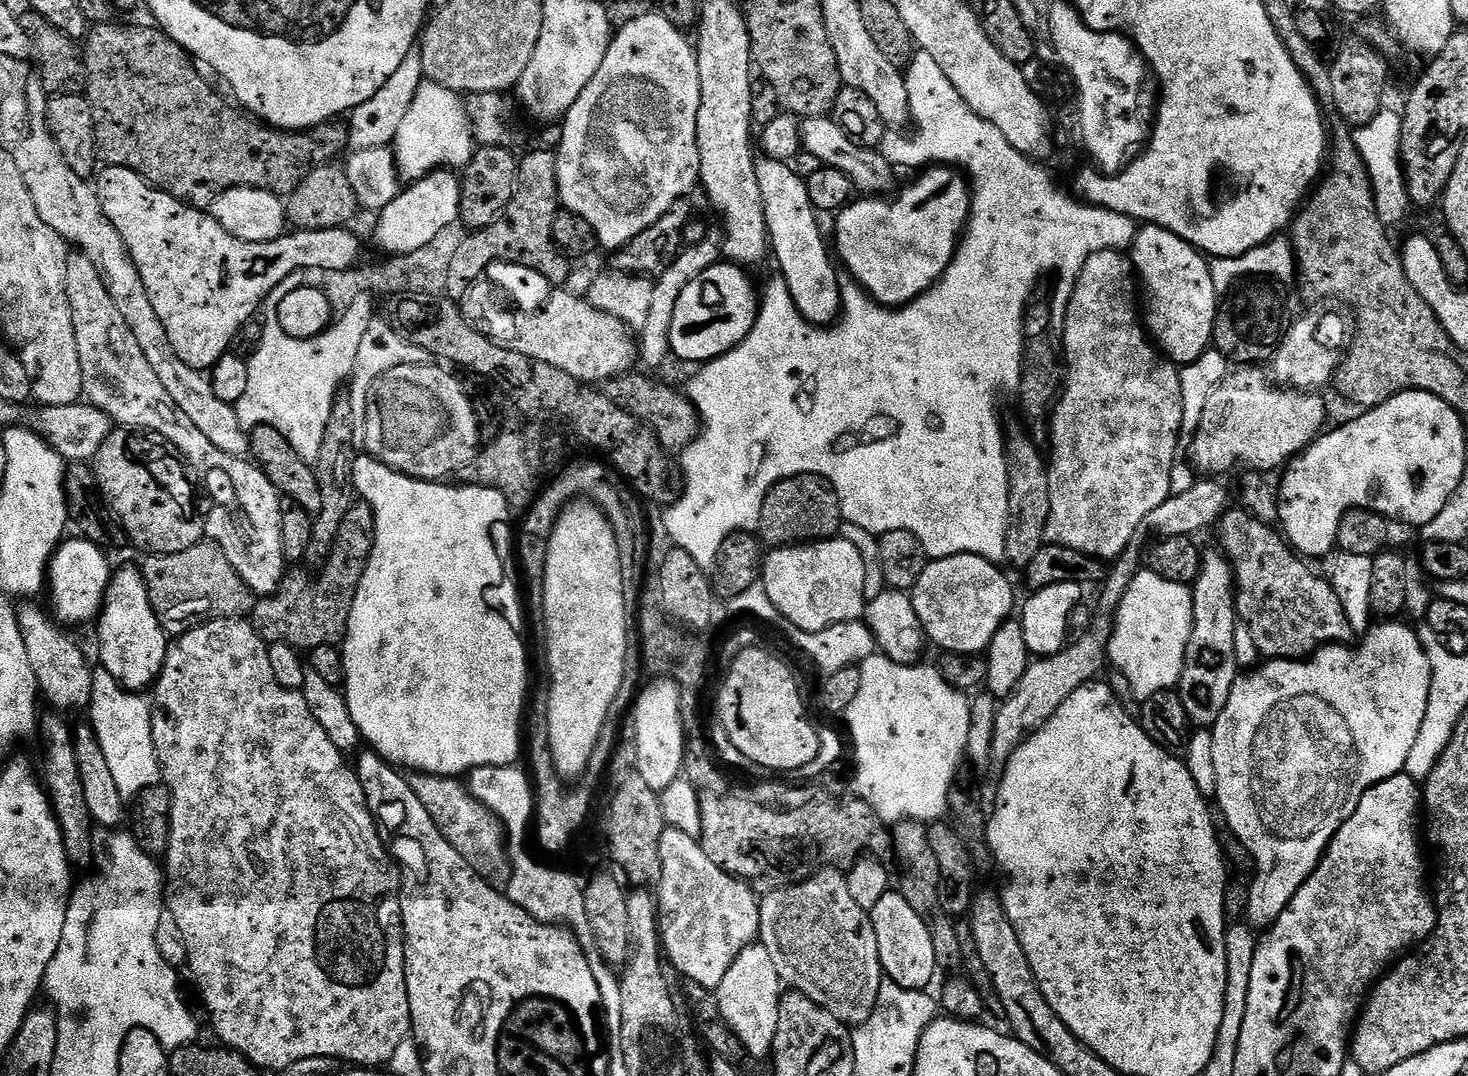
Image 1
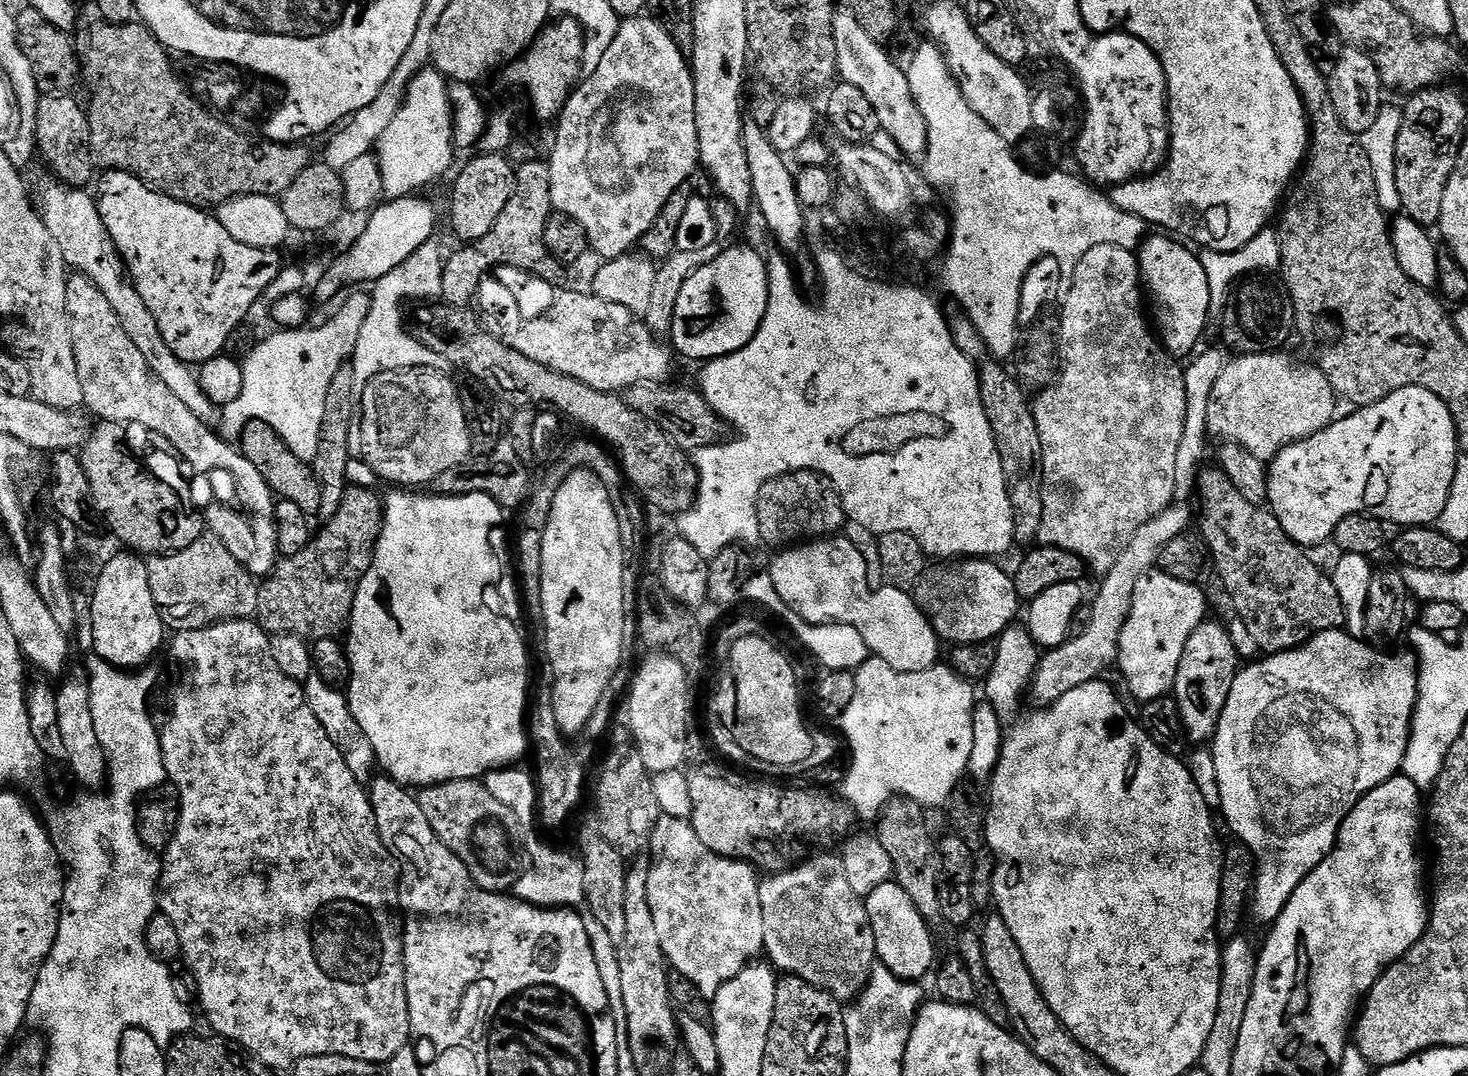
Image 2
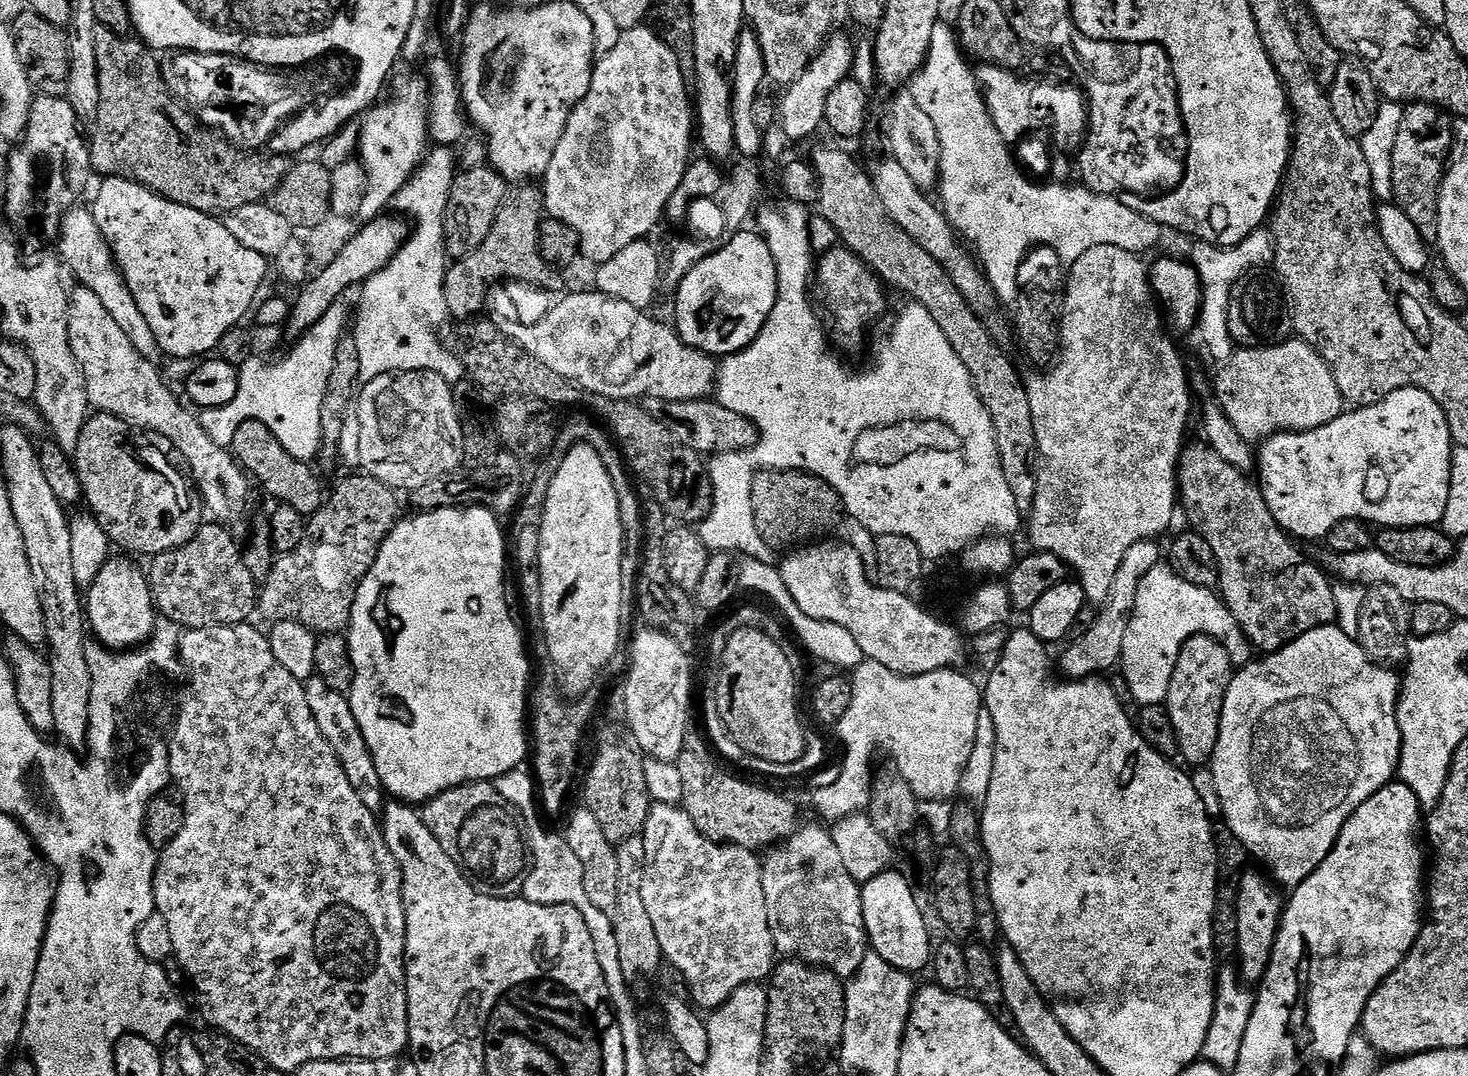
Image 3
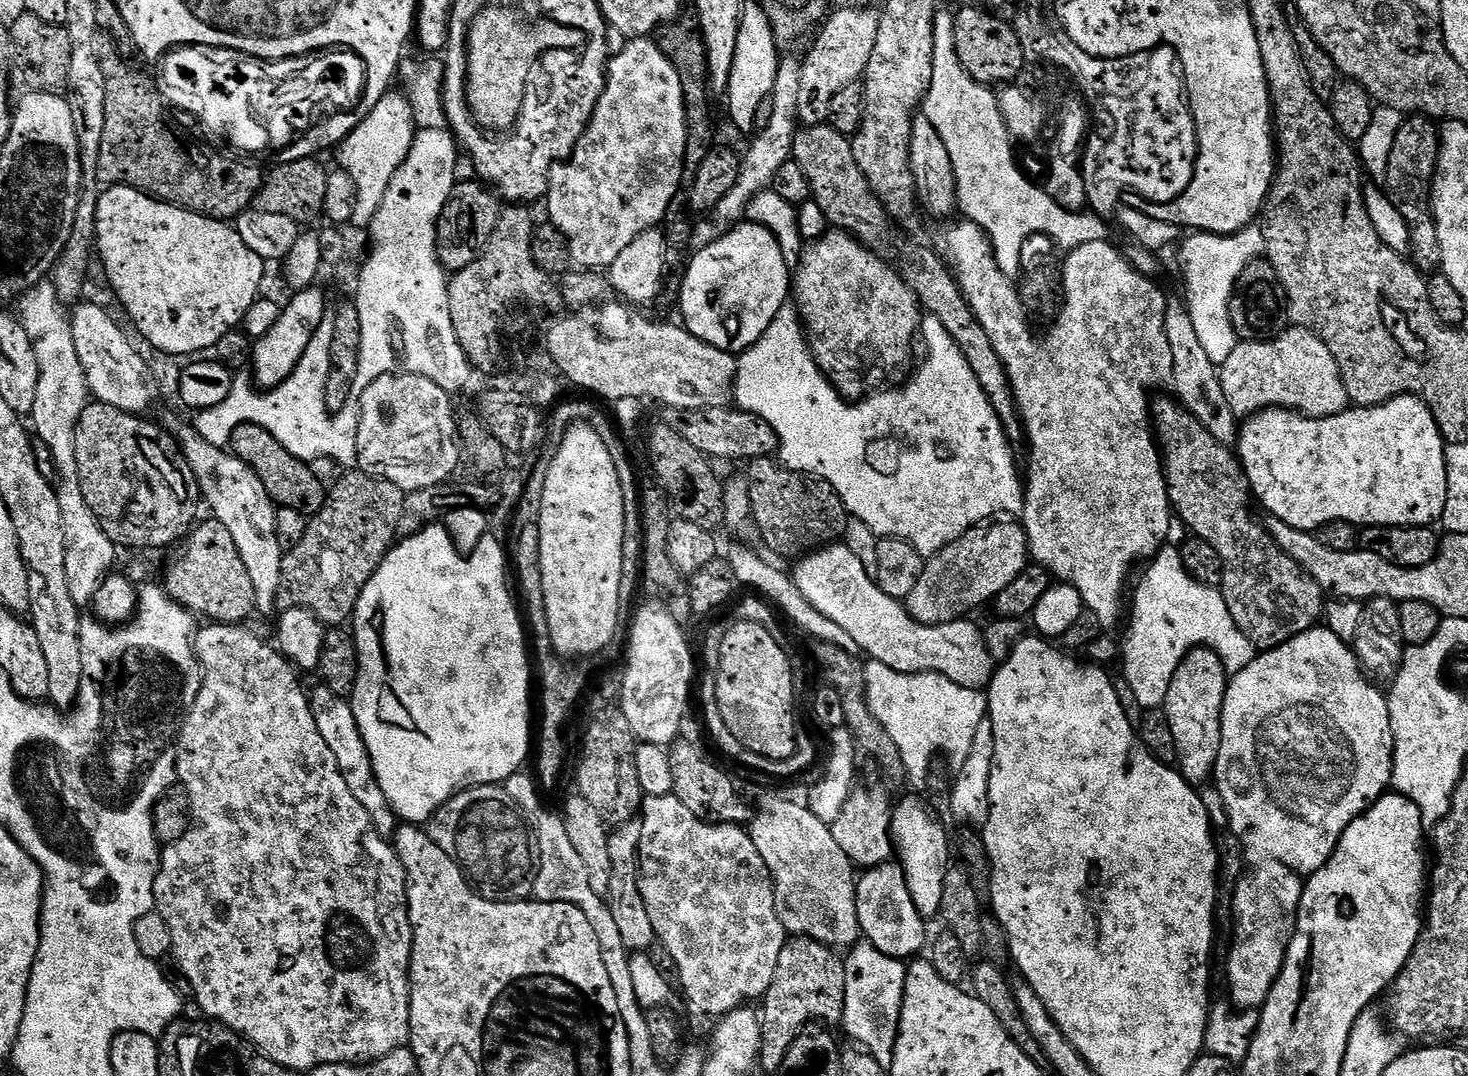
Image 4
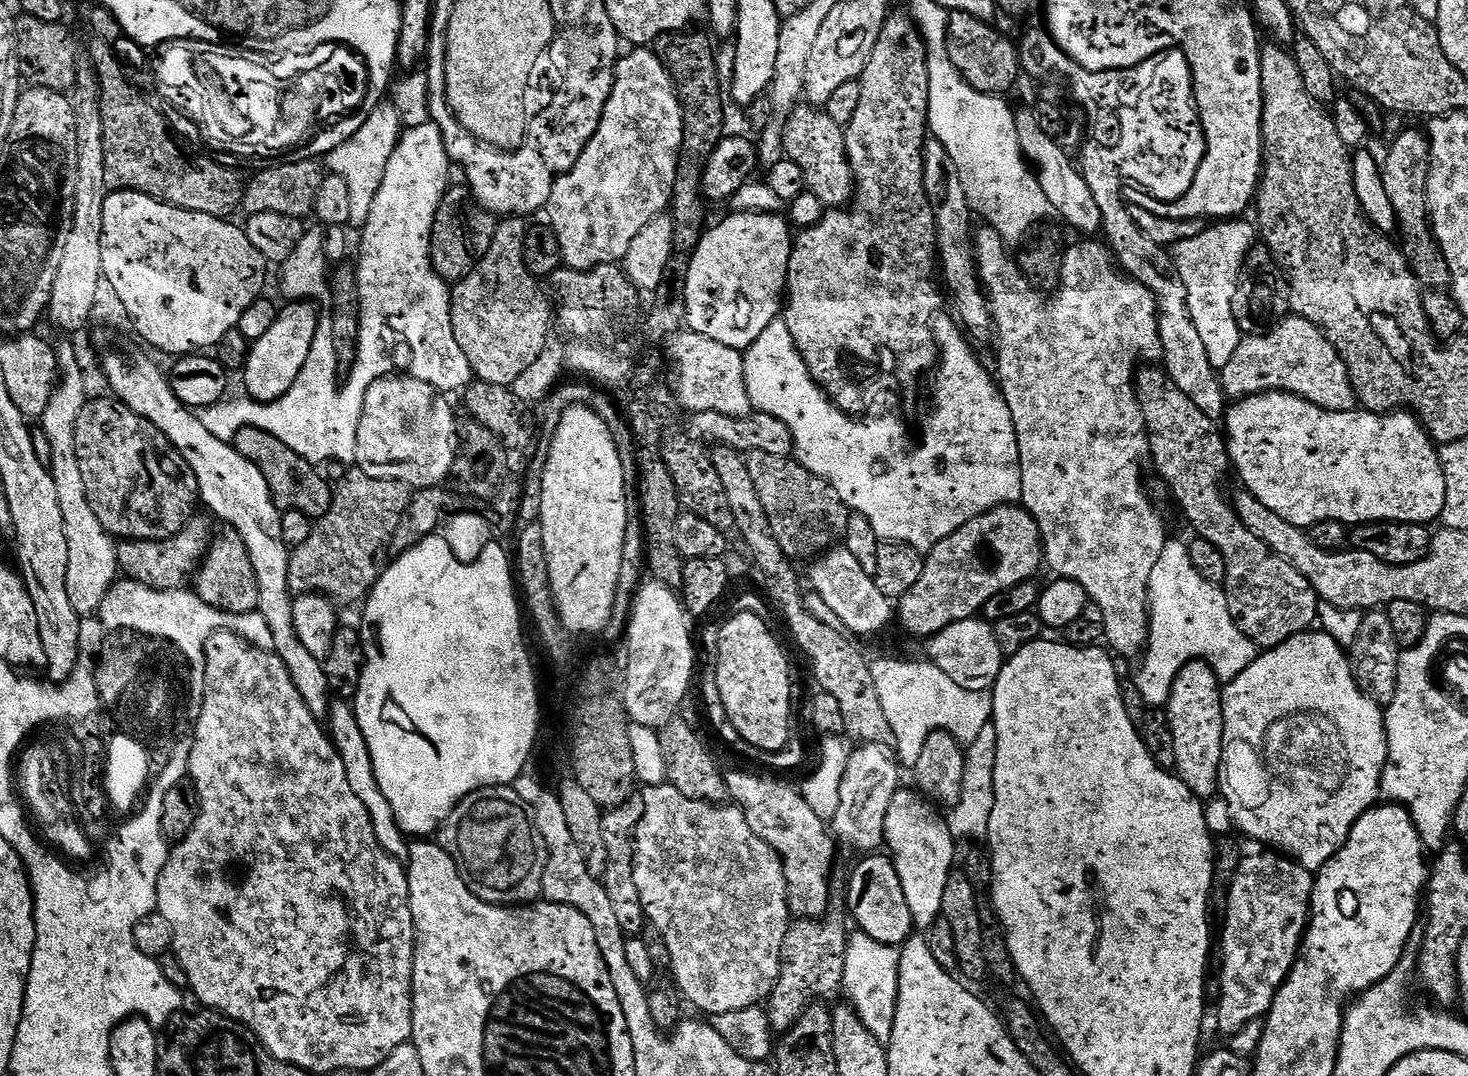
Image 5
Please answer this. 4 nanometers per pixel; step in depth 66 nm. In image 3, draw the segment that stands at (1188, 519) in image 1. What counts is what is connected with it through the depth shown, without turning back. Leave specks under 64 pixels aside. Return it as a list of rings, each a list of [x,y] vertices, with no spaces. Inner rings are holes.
[[[1156,540],[1134,542],[1130,550],[1122,558],[1122,566],[1118,566],[1118,574],[1114,574],[1114,582],[1110,586],[1110,594],[1099,605],[1096,621],[1082,638],[1072,640],[1069,648],[1058,656],[1058,668],[1070,680],[1087,680],[1108,674],[1119,665],[1122,654],[1122,641],[1126,639],[1126,629],[1130,626],[1130,618],[1134,614],[1134,602],[1138,602],[1138,586],[1142,586],[1142,578],[1150,574],[1150,570],[1161,567],[1162,548]]]

